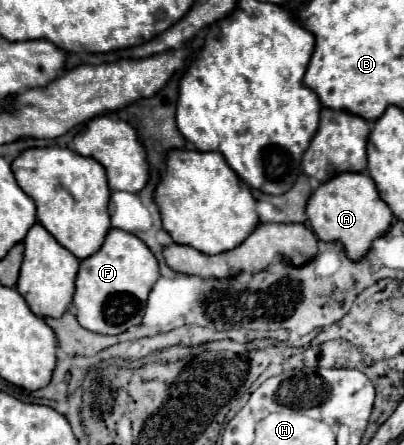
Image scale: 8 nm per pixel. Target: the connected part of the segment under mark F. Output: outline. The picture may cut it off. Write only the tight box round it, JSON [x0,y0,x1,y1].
[73,228,159,336]

